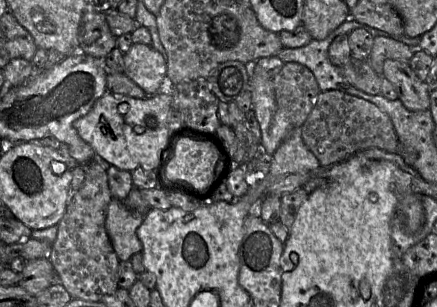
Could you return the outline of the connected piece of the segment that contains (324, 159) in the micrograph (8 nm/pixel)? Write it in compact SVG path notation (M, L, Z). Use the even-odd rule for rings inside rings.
M339 90L323 91L318 95L300 131L303 142L316 156L321 169L371 148L399 152L399 142L390 118L375 104Z

